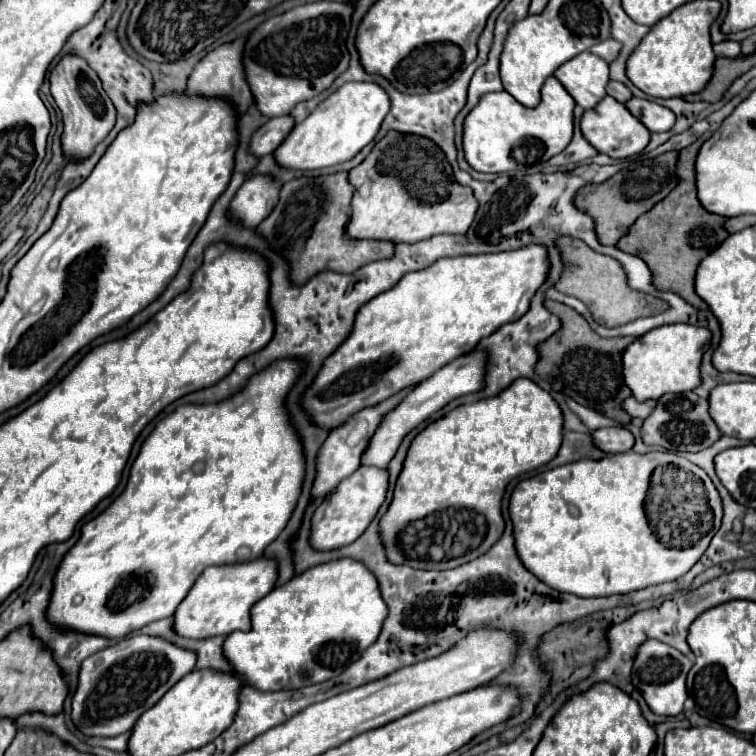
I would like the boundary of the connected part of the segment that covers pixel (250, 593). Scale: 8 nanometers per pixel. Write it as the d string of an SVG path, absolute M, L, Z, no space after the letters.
M257 557L243 565L205 569L187 593L185 601L177 607L177 613L173 615L173 631L187 639L207 639L215 635L229 635L233 631L249 631L249 609L275 587L275 579L277 563L265 557Z

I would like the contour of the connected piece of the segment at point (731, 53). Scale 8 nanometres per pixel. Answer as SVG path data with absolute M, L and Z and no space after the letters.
M721 41L713 45L713 51L717 57L737 57L741 53L741 45L735 41Z

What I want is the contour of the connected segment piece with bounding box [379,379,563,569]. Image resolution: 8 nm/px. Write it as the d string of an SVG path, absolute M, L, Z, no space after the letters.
M517 379L509 389L505 389L505 393L499 393L493 399L487 397L459 405L441 419L429 423L411 441L395 483L393 501L387 513L379 519L381 541L389 561L415 569L453 569L483 555L505 529L501 515L505 485L513 477L549 463L561 447L561 431L563 415L559 405L531 379Z

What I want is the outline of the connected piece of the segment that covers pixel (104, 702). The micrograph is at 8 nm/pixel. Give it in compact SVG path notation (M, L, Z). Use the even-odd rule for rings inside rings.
M135 635L125 637L119 643L87 657L81 663L81 673L77 679L77 689L73 693L71 701L71 721L73 725L87 737L117 737L121 733L127 733L133 729L135 721L143 711L153 707L181 677L185 677L195 667L195 653L187 649L179 649L173 643L161 639L161 637L149 637L149 635Z

